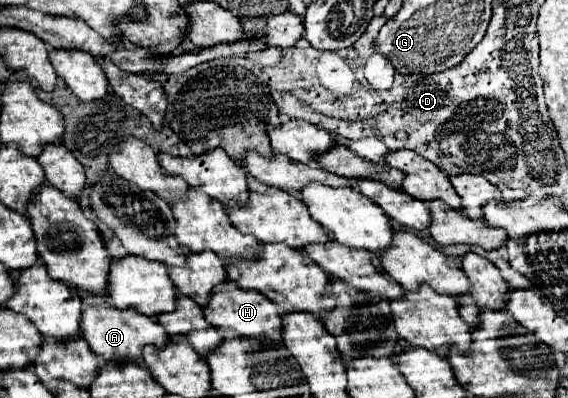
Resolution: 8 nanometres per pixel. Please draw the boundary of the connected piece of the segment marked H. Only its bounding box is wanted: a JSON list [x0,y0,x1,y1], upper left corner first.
[204,283,284,341]

